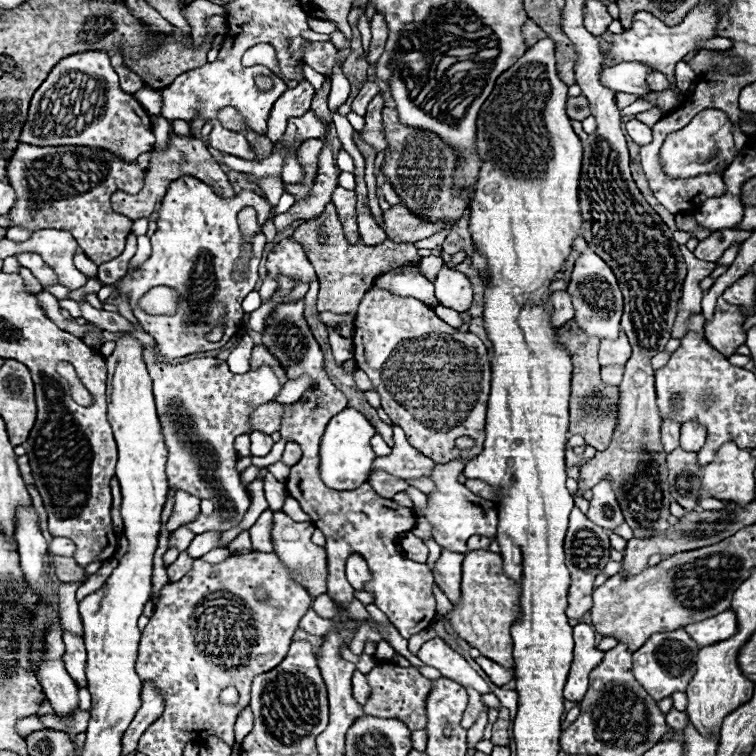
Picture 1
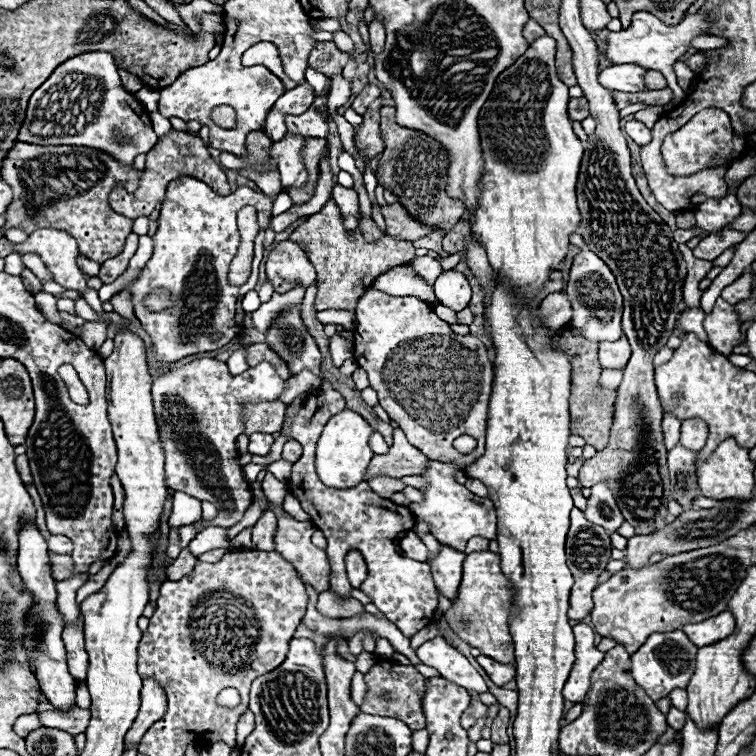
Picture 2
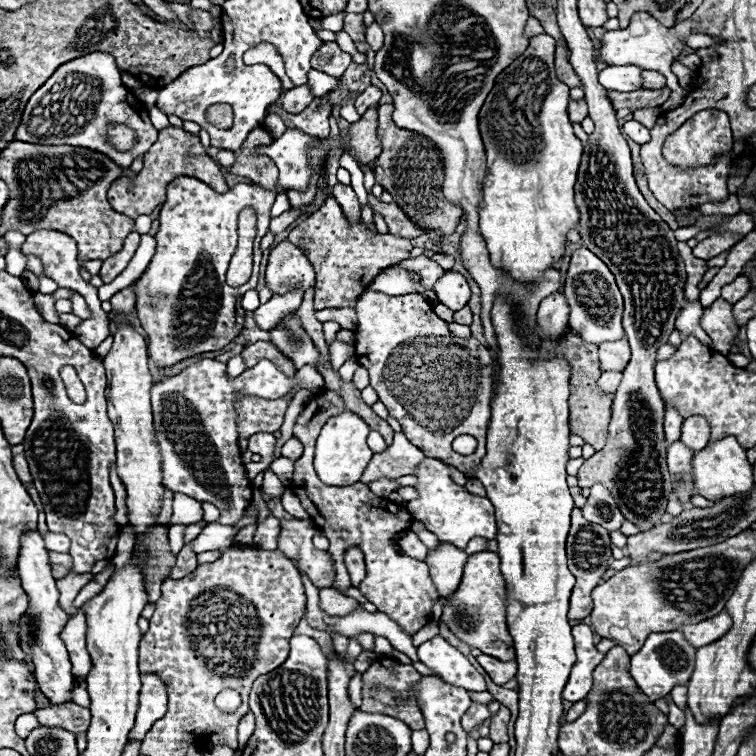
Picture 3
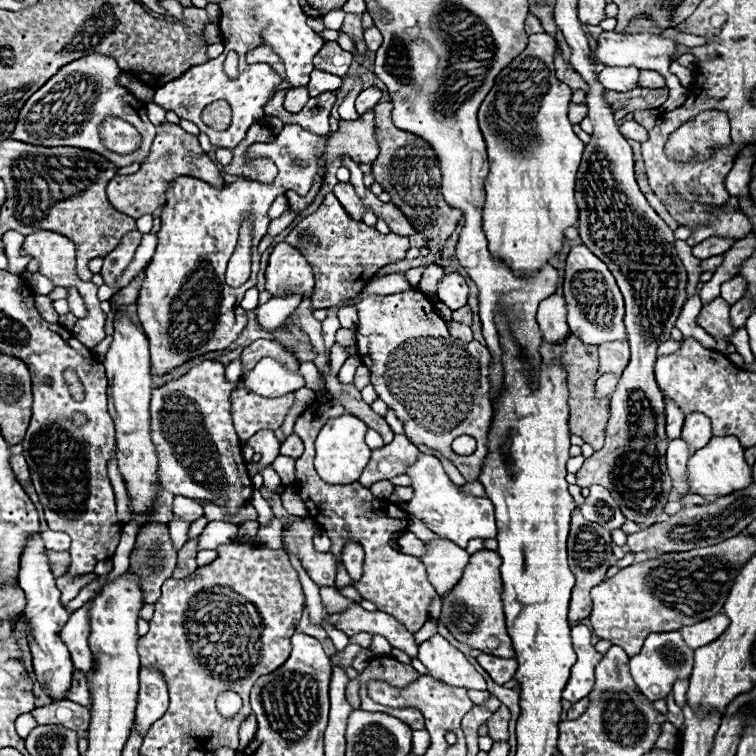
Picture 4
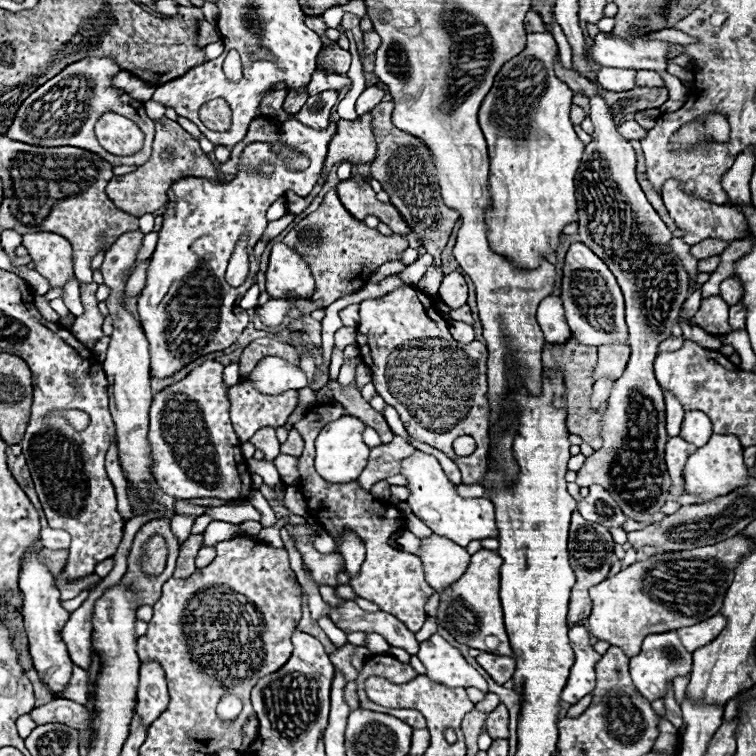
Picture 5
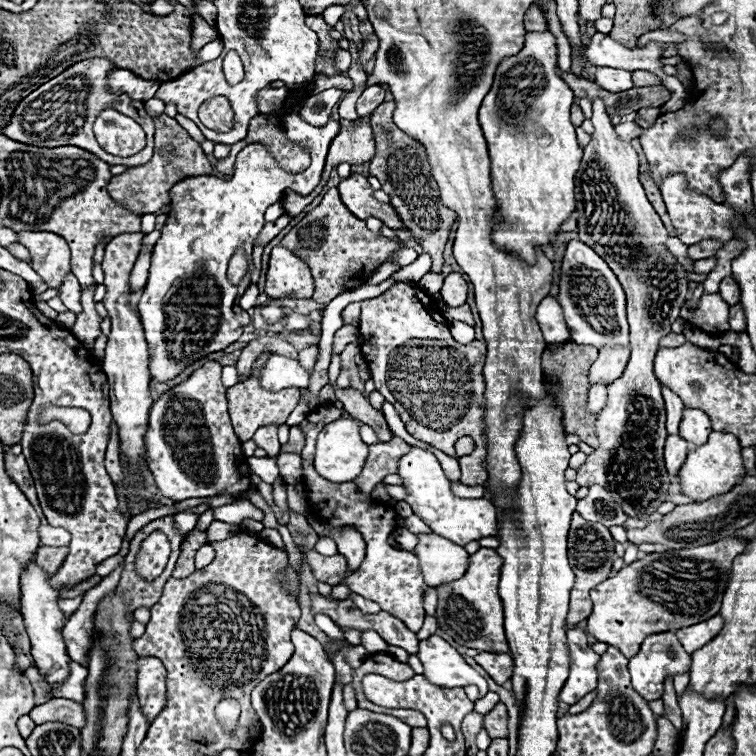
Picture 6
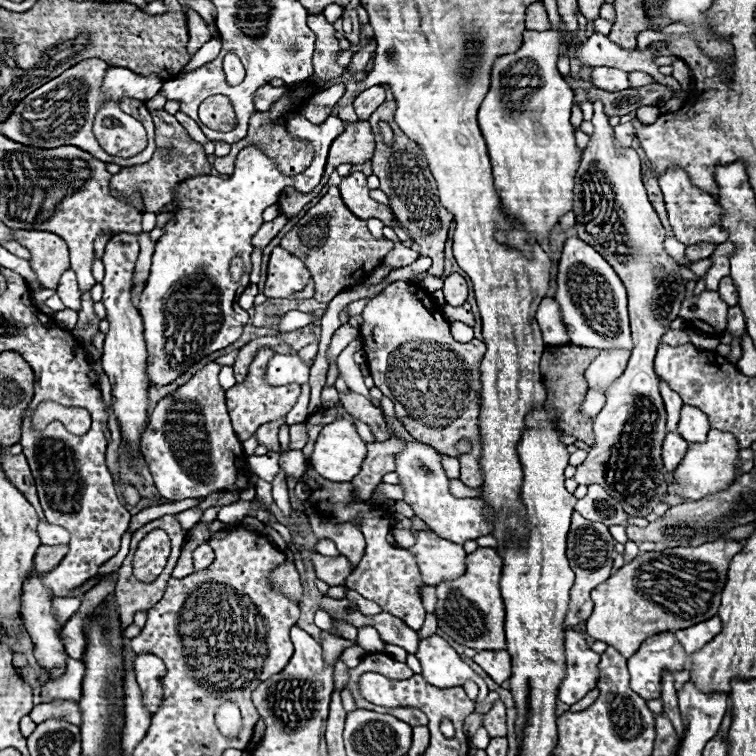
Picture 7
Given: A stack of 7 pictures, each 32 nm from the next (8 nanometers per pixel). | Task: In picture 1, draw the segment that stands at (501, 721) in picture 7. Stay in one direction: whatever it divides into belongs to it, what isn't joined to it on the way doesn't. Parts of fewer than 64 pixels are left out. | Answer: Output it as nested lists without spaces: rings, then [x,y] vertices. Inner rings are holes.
[[[506,708],[500,710],[500,716],[498,720],[494,722],[494,728],[492,728],[492,744],[494,746],[508,746],[510,738],[508,738],[508,726],[510,726],[510,714]]]

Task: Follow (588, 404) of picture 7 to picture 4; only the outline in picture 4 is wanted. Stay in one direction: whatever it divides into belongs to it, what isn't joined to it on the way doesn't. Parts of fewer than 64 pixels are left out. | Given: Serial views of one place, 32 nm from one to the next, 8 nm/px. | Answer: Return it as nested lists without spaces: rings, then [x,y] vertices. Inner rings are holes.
[[[602,374],[598,380],[596,380],[596,396],[598,398],[604,398],[608,394],[612,394],[612,390],[616,388],[620,376],[618,374]]]

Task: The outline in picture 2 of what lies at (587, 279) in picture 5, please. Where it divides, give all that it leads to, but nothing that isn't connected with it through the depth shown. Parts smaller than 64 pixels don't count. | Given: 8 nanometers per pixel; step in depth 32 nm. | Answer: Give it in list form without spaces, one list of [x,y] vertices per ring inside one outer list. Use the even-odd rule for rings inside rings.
[[[588,250],[578,252],[578,256],[572,262],[570,270],[570,280],[566,284],[566,294],[572,304],[572,324],[592,340],[616,340],[620,338],[620,316],[622,316],[622,294],[618,290],[616,278],[610,272],[610,268],[594,254]]]

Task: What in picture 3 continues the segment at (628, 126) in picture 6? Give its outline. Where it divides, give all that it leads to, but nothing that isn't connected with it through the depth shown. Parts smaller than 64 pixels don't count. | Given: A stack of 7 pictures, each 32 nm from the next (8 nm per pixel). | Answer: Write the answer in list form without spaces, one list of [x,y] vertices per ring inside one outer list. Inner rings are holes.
[[[636,120],[626,122],[626,124],[622,126],[622,130],[624,130],[626,136],[630,136],[630,138],[632,138],[634,142],[638,142],[638,144],[648,142],[648,138],[650,138],[650,130],[648,130],[646,126],[642,126],[640,122],[636,122]]]

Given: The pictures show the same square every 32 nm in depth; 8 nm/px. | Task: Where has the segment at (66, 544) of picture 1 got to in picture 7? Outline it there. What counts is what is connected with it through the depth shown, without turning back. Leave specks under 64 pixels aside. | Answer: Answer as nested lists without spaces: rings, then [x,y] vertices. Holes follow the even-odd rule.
[[[48,522],[38,524],[38,534],[40,534],[42,544],[46,544],[46,546],[68,544],[68,540],[70,540],[70,534],[62,526],[54,526],[54,524],[48,524]]]

